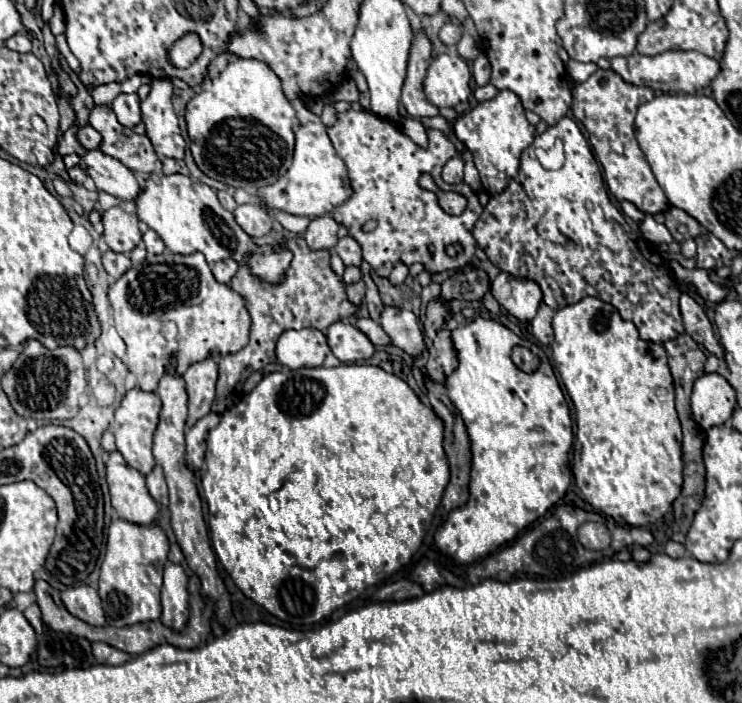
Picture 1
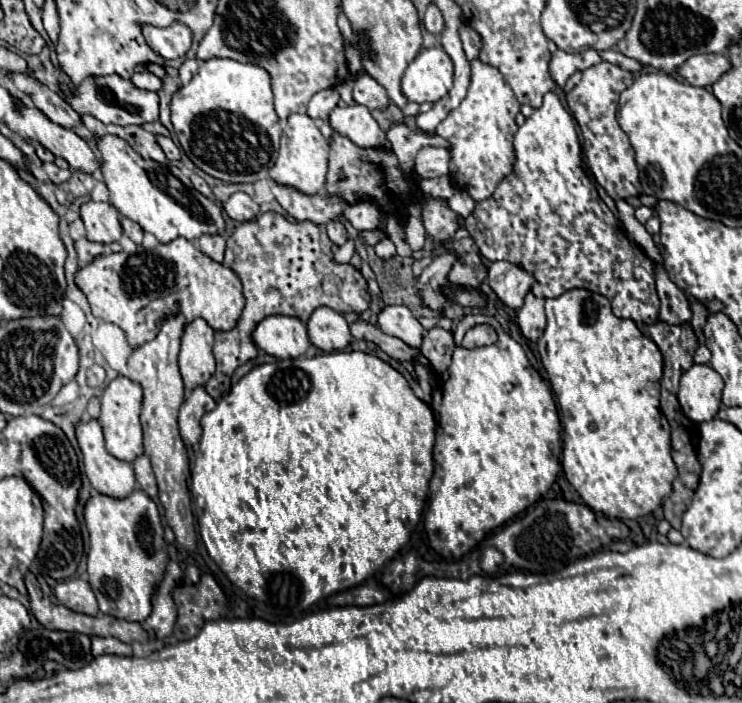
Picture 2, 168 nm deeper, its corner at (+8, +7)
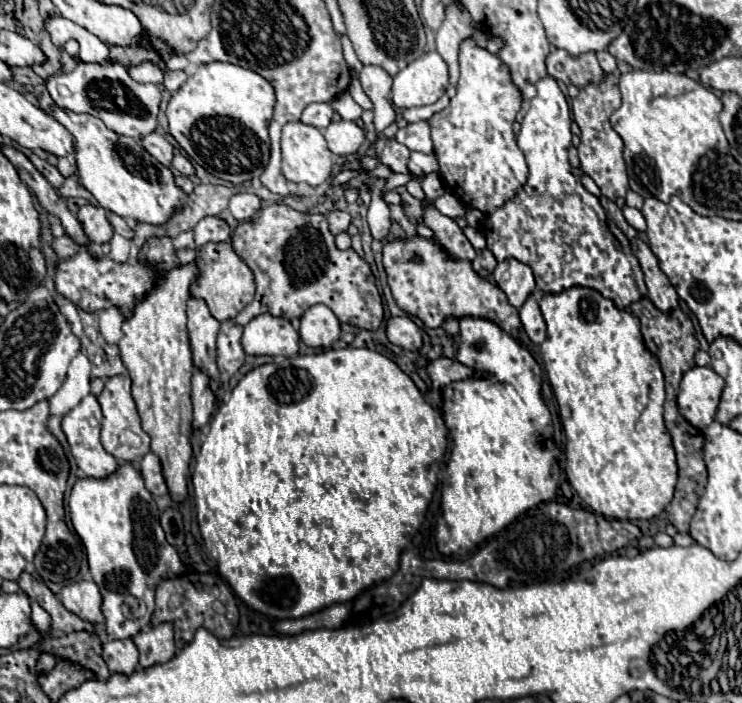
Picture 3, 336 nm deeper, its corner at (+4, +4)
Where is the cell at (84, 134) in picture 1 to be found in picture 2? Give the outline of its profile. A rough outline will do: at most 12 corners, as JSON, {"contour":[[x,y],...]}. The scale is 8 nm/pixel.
{"contour":[[33,76],[7,78],[55,124],[73,128],[81,116]]}

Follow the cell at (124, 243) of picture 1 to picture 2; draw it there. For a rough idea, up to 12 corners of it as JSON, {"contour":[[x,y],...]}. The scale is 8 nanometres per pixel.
{"contour":[[109,202],[81,204],[87,238],[111,244],[121,238],[119,214]]}

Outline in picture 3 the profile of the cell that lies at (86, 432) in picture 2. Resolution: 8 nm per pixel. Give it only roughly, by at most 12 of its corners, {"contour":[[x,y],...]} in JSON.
{"contour":[[93,395],[61,425],[79,469],[105,479],[119,461],[101,445],[101,407]]}

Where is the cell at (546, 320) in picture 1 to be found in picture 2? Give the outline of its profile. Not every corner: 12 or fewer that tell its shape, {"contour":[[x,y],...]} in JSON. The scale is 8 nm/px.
{"contour":[[525,296],[517,324],[527,340],[537,342],[545,330],[543,298]]}

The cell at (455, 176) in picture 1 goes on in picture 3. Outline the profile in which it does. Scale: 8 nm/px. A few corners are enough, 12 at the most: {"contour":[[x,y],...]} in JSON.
{"contour":[[411,153],[409,171],[427,175],[439,171],[437,155]]}

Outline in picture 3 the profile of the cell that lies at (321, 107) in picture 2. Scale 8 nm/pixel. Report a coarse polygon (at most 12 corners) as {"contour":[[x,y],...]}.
{"contour":[[313,103],[303,111],[301,121],[317,129],[331,123],[331,103]]}

